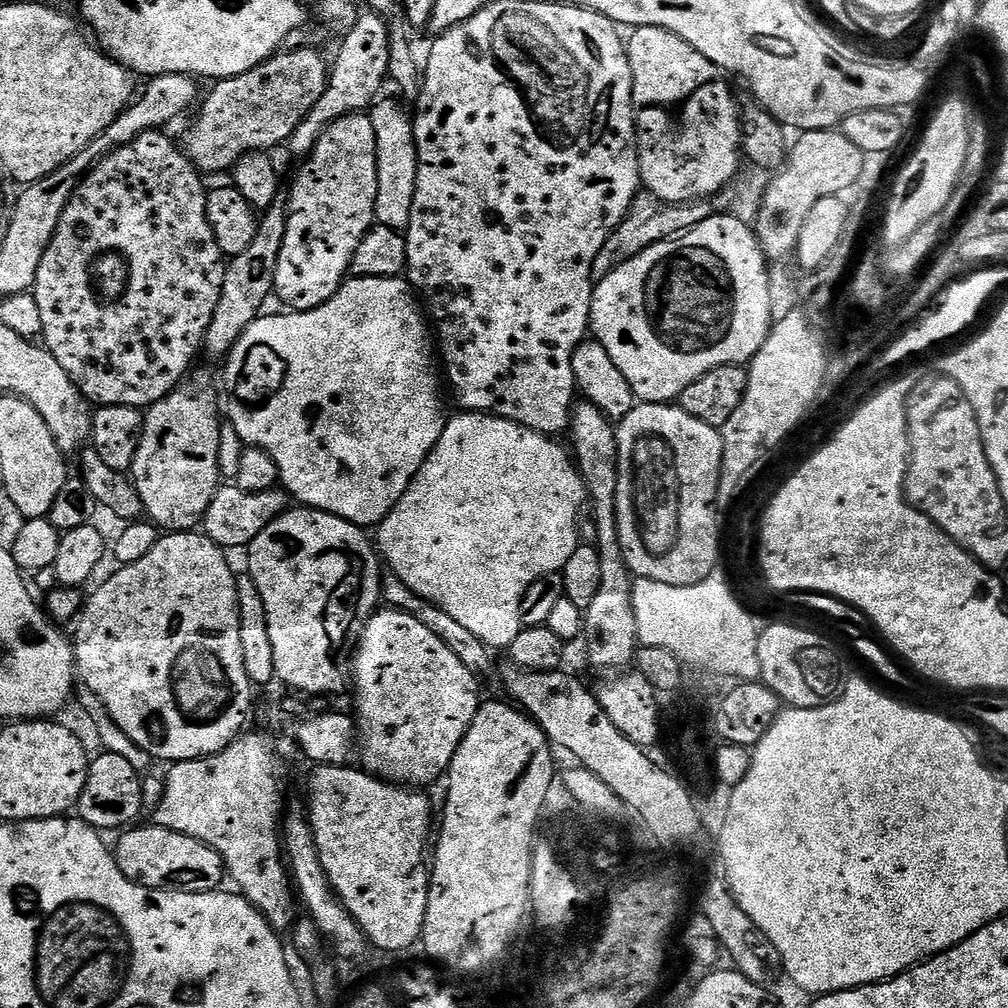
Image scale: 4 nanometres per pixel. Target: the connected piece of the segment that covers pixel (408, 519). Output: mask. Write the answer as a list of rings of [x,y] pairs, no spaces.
[[[461,411],[460,416],[453,415],[448,424],[442,430],[442,438],[434,446],[434,450],[428,453],[424,464],[418,470],[418,474],[410,482],[408,489],[402,494],[402,498],[390,510],[390,514],[379,525],[380,540],[378,548],[383,559],[390,567],[391,575],[402,578],[414,594],[434,602],[450,618],[454,618],[461,626],[466,626],[474,638],[478,638],[483,644],[487,644],[493,650],[506,650],[518,638],[522,627],[520,622],[520,607],[522,606],[522,594],[530,590],[530,586],[538,578],[555,572],[563,573],[566,562],[570,558],[573,548],[577,547],[576,519],[580,516],[580,507],[586,504],[586,489],[584,480],[580,477],[580,469],[574,463],[573,457],[568,456],[556,445],[557,441],[550,436],[544,436],[540,432],[530,430],[521,424],[515,424],[504,420],[500,416],[485,416],[483,412]]]

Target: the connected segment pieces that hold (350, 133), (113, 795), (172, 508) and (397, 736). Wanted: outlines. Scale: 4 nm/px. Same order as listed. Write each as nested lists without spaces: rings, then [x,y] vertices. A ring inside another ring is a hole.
[[[353,112],[350,116],[343,116],[333,122],[330,127],[316,139],[316,145],[312,147],[312,153],[303,161],[304,164],[300,168],[300,177],[296,180],[296,185],[292,188],[292,201],[287,201],[288,221],[286,222],[286,238],[282,238],[282,250],[278,254],[278,266],[274,270],[274,296],[280,299],[285,309],[294,312],[309,312],[318,306],[322,306],[330,298],[334,298],[334,294],[345,282],[352,267],[352,259],[354,258],[354,250],[358,250],[358,246],[362,242],[362,238],[372,228],[376,221],[375,204],[378,198],[378,158],[375,152],[375,136],[374,127],[371,125],[371,118],[364,112]]]
[[[101,751],[101,756],[91,757],[88,773],[86,774],[86,786],[82,786],[82,794],[76,799],[75,811],[79,819],[85,820],[91,828],[105,830],[104,828],[116,828],[124,830],[135,825],[140,812],[145,811],[142,798],[142,776],[136,772],[134,766],[120,758],[118,754]]]
[[[187,384],[147,409],[144,433],[140,436],[140,445],[130,469],[130,479],[142,498],[144,516],[165,533],[199,529],[216,489],[222,484],[218,464],[221,413],[220,416],[216,413],[216,404],[212,401],[210,389],[203,388],[200,384]]]
[[[384,606],[373,612],[363,625],[359,636],[360,645],[356,648],[356,664],[354,660],[354,692],[356,688],[357,713],[355,712],[355,715],[358,717],[359,727],[363,731],[364,728],[368,731],[368,753],[364,756],[364,764],[362,763],[363,771],[371,772],[373,776],[395,782],[401,786],[424,786],[420,784],[434,783],[439,776],[441,779],[447,773],[458,746],[464,740],[464,736],[470,730],[470,726],[478,714],[482,703],[482,697],[480,697],[481,681],[460,661],[458,654],[454,654],[454,650],[450,650],[450,646],[446,646],[446,642],[442,642],[442,638],[438,638],[438,634],[434,634],[434,630],[426,630],[426,626],[422,626],[422,622],[418,622],[418,618],[410,618],[410,614],[400,612],[397,608]]]

